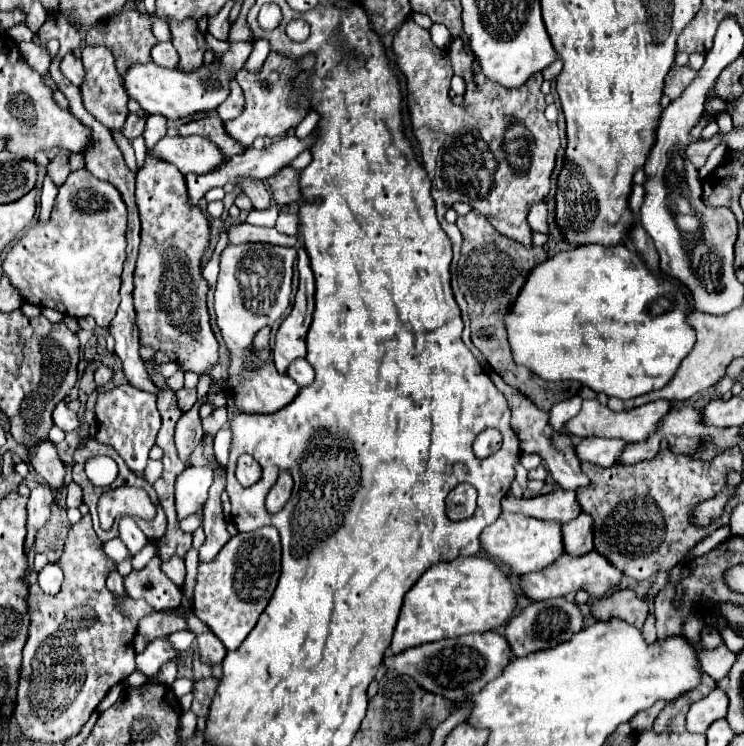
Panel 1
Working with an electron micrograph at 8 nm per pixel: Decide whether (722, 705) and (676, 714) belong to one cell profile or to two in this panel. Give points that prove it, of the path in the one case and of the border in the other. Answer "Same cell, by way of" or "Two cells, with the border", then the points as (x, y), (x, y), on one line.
Two cells, with the border (686, 731), (686, 716), (690, 706), (694, 702), (699, 702), (702, 698), (705, 698), (717, 687)

